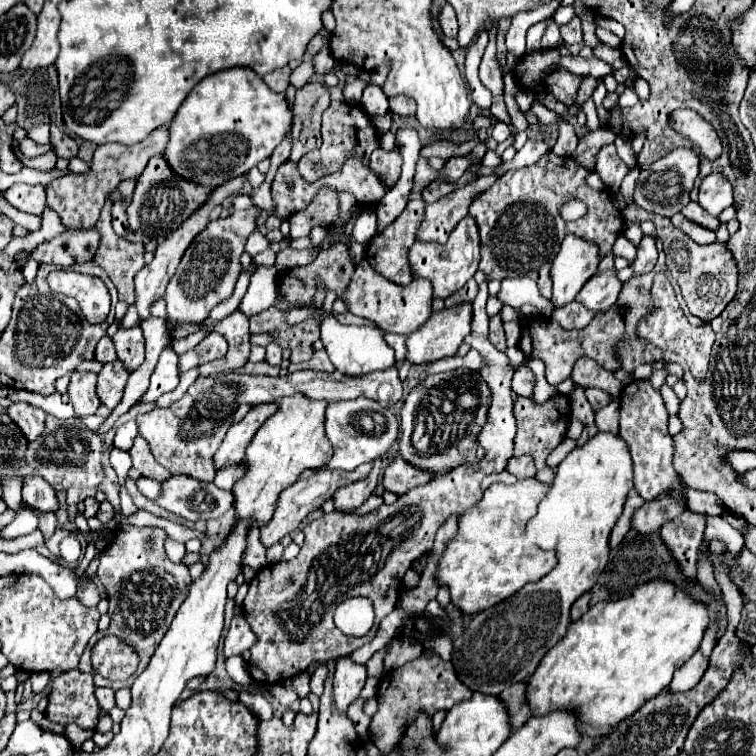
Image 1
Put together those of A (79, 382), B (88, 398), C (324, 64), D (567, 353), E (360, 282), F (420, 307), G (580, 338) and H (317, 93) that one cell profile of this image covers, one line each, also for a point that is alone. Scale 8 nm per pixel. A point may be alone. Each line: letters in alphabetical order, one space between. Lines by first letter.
A B
C
D G
E F
H

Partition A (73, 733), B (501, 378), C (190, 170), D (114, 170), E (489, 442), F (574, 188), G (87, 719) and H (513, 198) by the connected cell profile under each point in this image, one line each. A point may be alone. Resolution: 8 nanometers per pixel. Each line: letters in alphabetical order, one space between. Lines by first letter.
A
B E
C
D
F H
G

